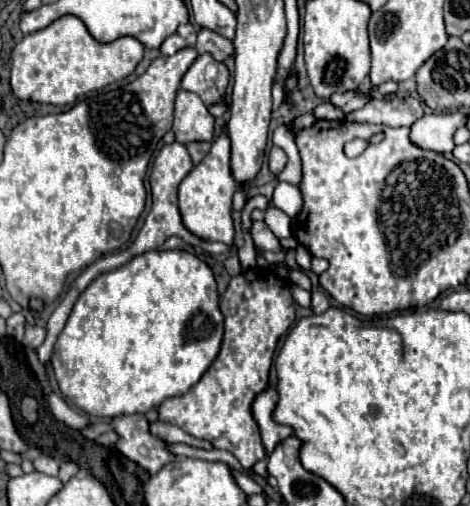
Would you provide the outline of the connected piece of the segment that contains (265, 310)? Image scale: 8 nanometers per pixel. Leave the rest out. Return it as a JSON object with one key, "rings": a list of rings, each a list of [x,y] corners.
{"rings":[[[252,271],[248,275],[240,273],[232,277],[226,293],[220,299],[220,311],[224,315],[224,339],[218,357],[186,395],[170,397],[158,407],[158,421],[178,425],[188,435],[204,439],[216,449],[230,451],[244,469],[250,469],[256,461],[266,459],[250,405],[254,397],[268,385],[268,371],[278,337],[286,333],[296,319],[292,303],[288,283],[272,271],[258,275],[254,281]]]}

